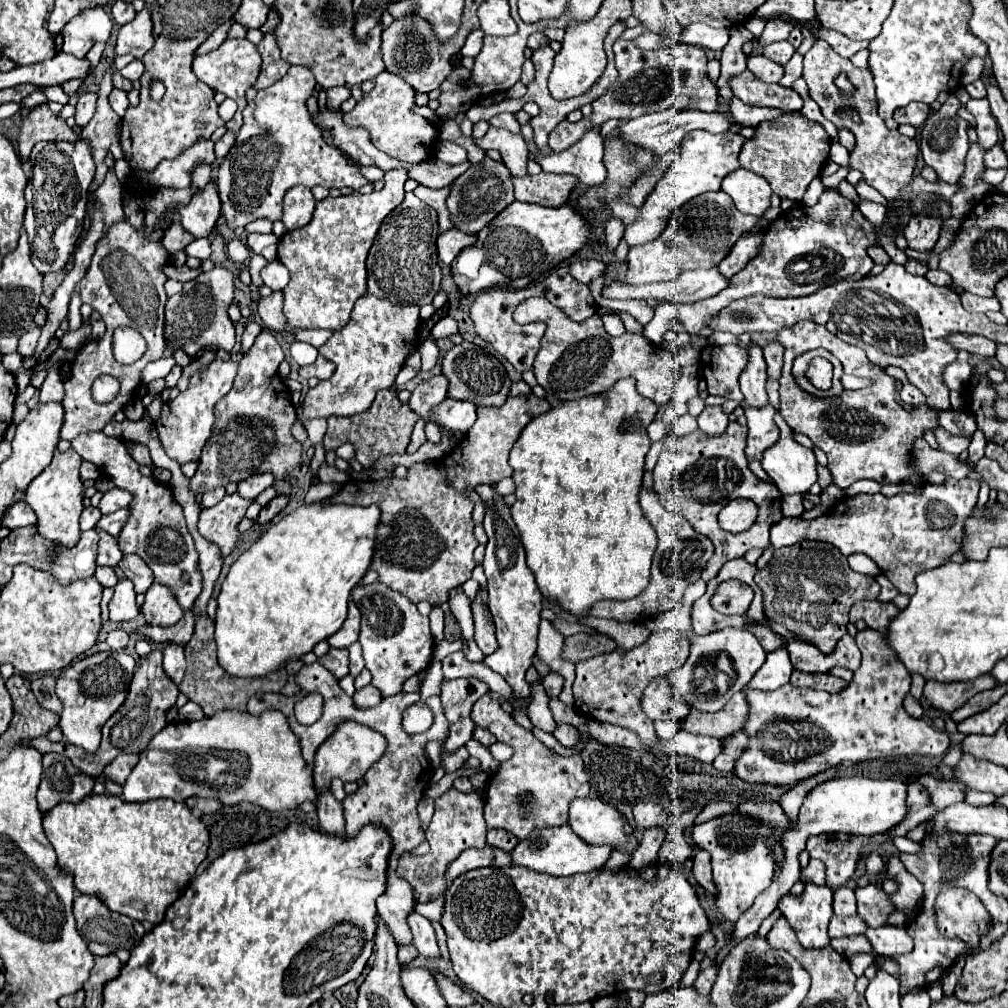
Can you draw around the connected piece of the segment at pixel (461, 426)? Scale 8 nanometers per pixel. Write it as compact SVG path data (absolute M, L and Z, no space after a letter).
M447 399L435 407L433 419L435 419L435 423L443 425L447 431L469 431L469 427L477 419L475 409L477 407L469 401Z

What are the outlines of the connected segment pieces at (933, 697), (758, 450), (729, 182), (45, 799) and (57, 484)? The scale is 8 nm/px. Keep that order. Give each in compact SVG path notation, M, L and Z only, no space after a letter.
M989 675L979 677L979 681L961 681L955 685L939 685L937 681L927 681L923 695L935 709L953 713L955 709L965 705L975 693L981 693L993 687L995 687L995 681Z
M741 401L741 407L745 409L747 427L749 427L745 455L747 455L747 459L761 459L763 449L771 447L779 439L779 427L773 421L775 407L767 403L757 409L757 407L749 405L747 401Z
M737 169L723 179L721 189L731 195L735 207L747 215L761 217L771 207L773 189L769 181L749 169Z
M47 753L43 757L43 777L37 791L39 809L47 811L61 801L77 803L93 791L93 779L81 773L67 757Z
M73 449L65 453L55 451L51 465L29 483L25 497L21 499L25 505L29 505L35 511L37 529L41 531L41 535L49 541L57 541L67 547L75 545L75 541L79 541L79 535L81 535L79 517L83 511L83 493L85 493L83 479L79 473L81 463L83 459Z

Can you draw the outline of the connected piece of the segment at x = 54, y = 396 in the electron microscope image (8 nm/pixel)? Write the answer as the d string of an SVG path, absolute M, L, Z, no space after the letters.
M59 365L51 367L47 371L47 379L43 381L39 393L41 393L41 401L61 401L63 399L63 383L61 383L61 377L59 377Z

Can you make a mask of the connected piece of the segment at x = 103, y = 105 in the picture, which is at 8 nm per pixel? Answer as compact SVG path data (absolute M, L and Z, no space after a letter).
M111 69L105 73L101 85L99 85L99 99L97 99L97 111L93 115L93 119L89 121L89 125L81 131L81 139L87 139L93 147L93 157L95 157L95 165L97 165L97 173L95 173L95 181L91 185L91 195L93 191L101 185L101 181L105 179L107 173L107 165L105 165L105 153L109 149L109 145L113 141L119 139L121 133L121 119L117 117L117 113L111 109L109 105L109 93L113 91L113 79L111 79Z

